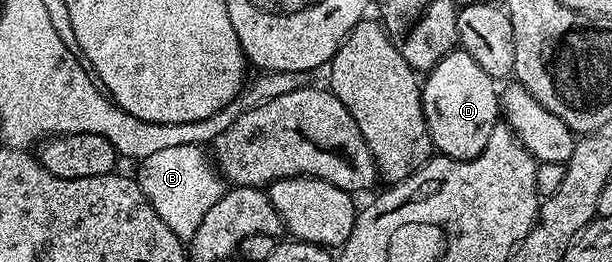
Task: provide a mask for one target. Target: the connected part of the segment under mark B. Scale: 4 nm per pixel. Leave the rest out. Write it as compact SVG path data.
M198 145L169 147L154 155L146 155L146 159L138 163L137 169L140 170L135 170L134 176L142 187L142 195L146 195L146 199L150 199L150 207L158 211L158 219L162 219L162 223L166 223L166 227L170 227L170 231L174 231L174 235L178 235L185 243L191 242L194 231L198 231L202 219L206 219L206 211L210 211L210 207L214 207L214 203L218 203L226 191L226 182L213 158Z

